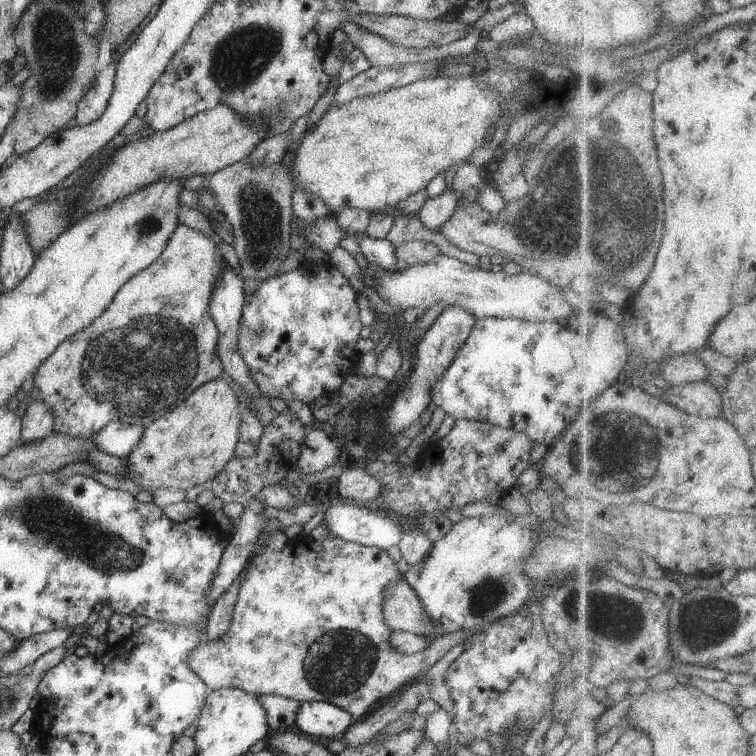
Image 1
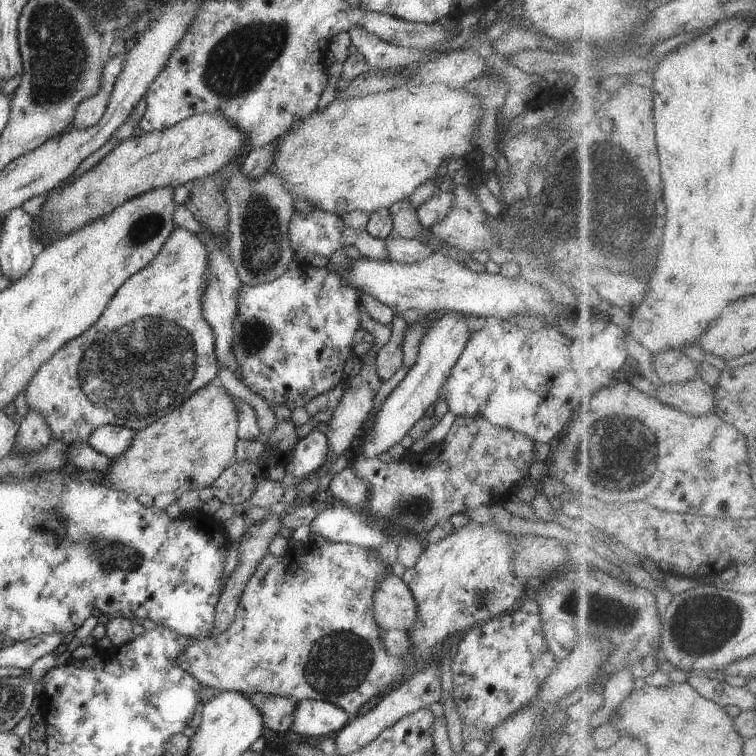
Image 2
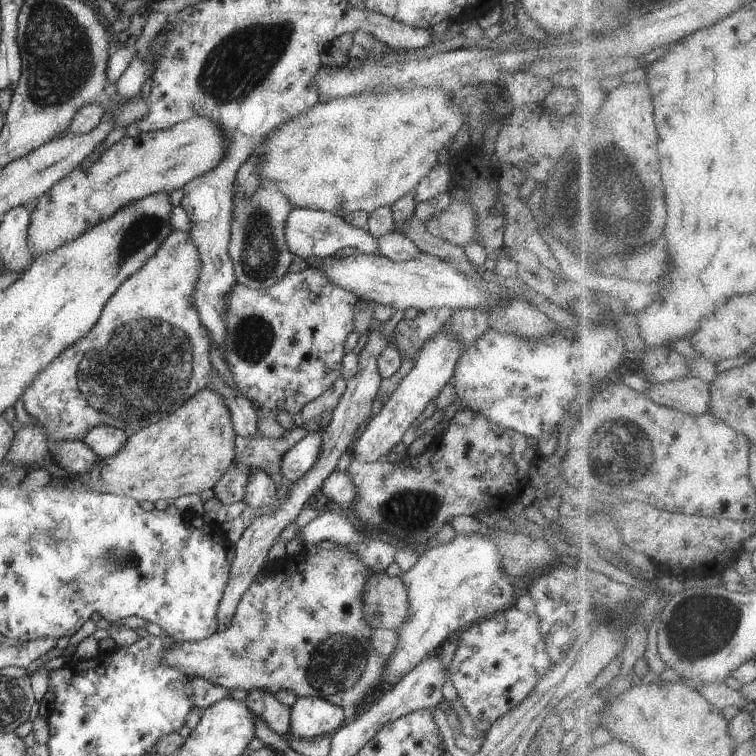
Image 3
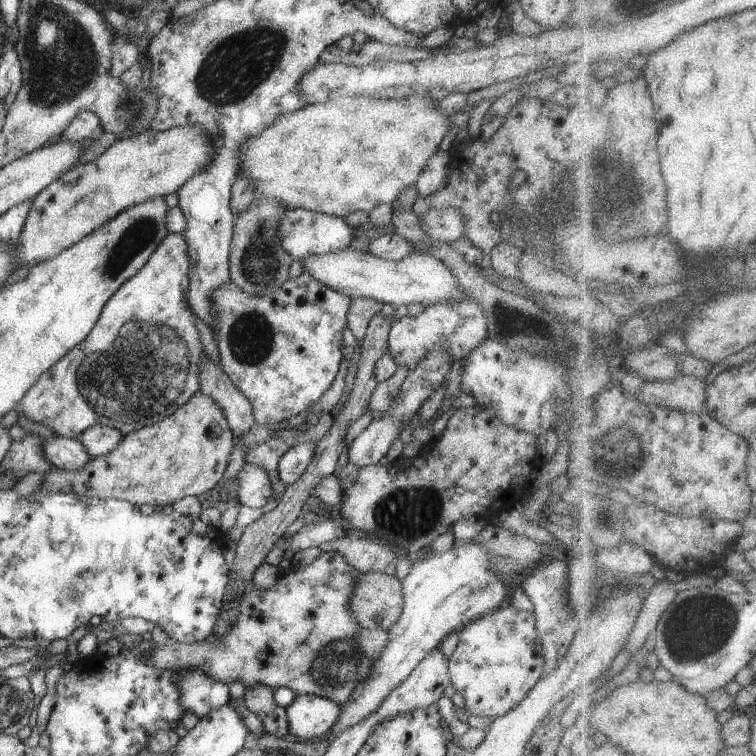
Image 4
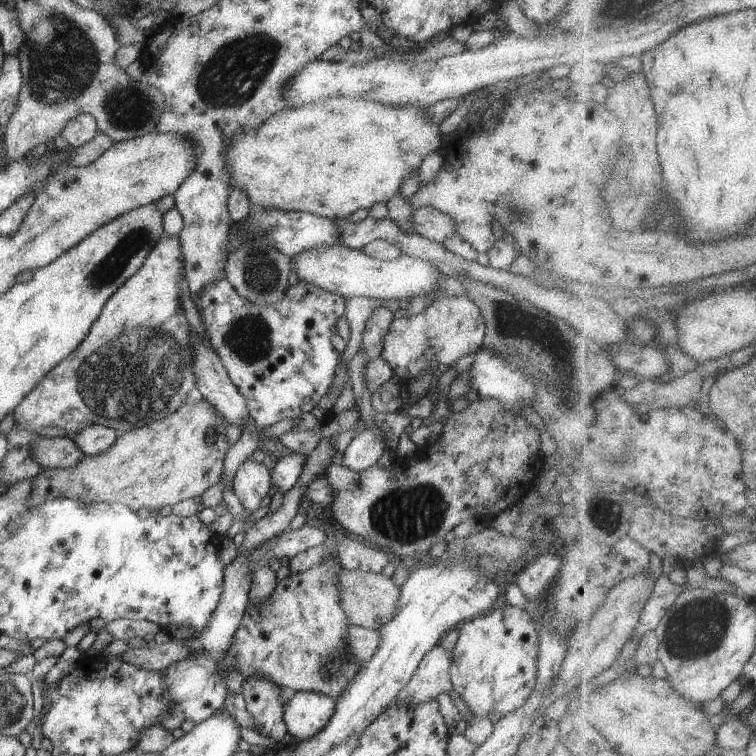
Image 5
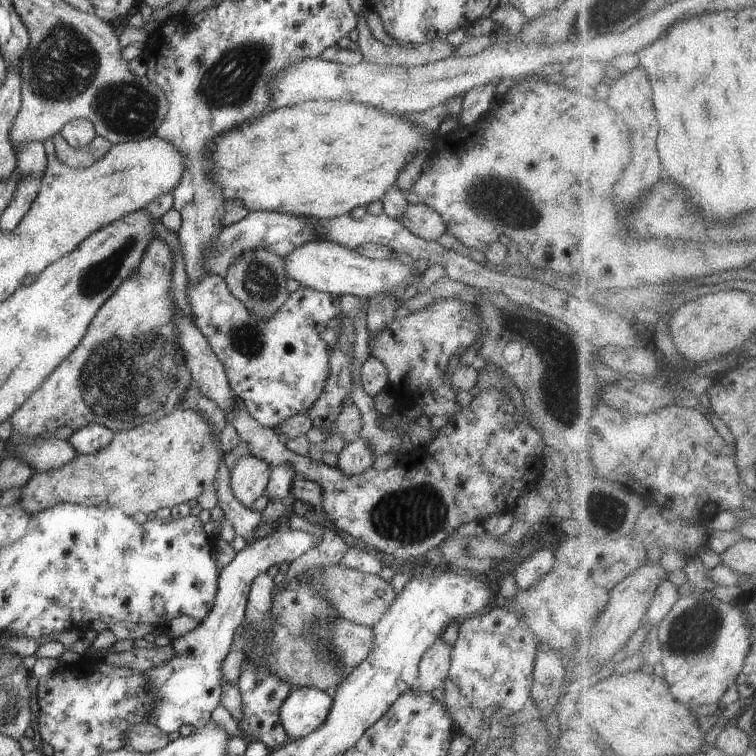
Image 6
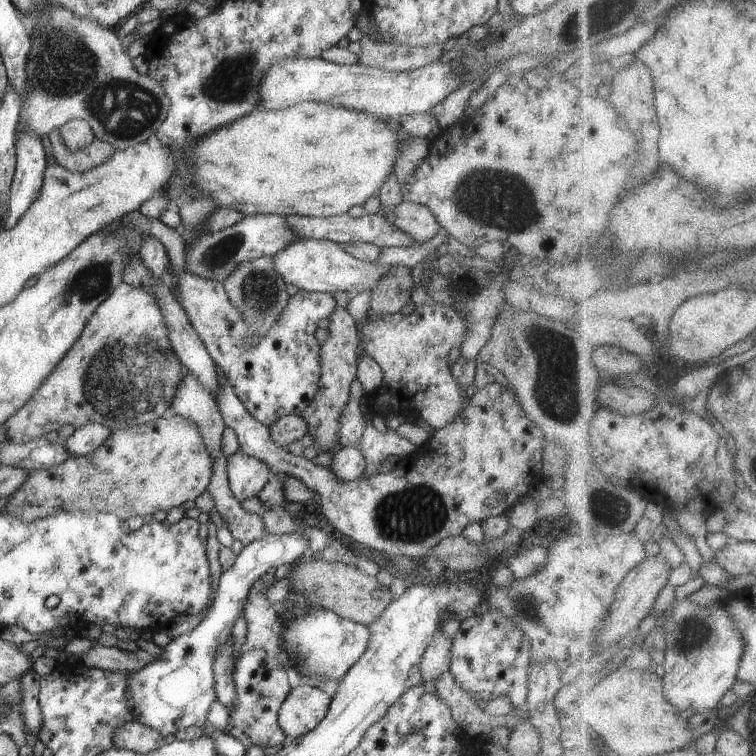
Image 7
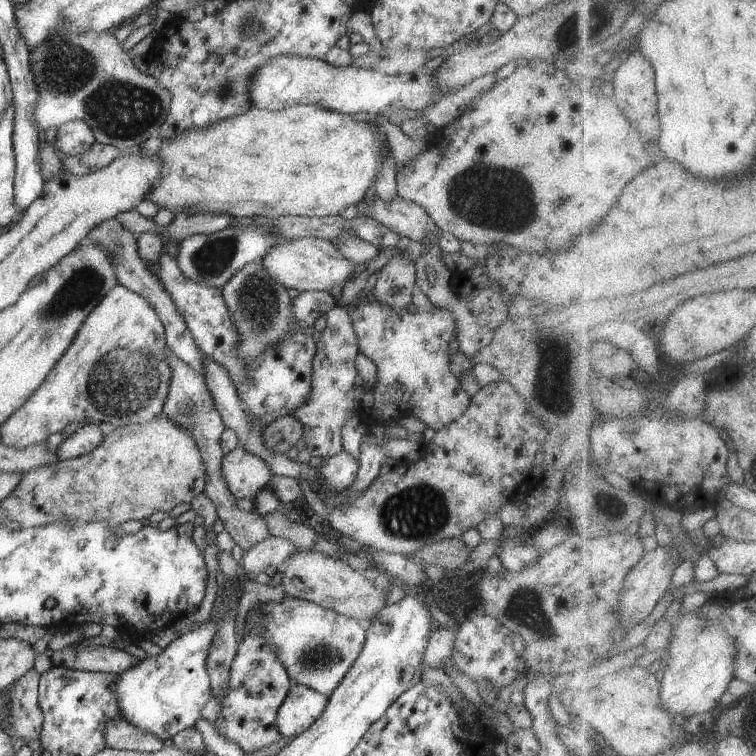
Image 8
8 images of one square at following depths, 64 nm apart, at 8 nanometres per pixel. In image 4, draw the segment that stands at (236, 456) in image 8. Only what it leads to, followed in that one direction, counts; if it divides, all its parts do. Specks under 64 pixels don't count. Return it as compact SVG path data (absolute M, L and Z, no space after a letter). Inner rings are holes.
M247 463L236 476L239 483L238 503L249 507L254 515L269 508L273 498L268 474L259 467Z

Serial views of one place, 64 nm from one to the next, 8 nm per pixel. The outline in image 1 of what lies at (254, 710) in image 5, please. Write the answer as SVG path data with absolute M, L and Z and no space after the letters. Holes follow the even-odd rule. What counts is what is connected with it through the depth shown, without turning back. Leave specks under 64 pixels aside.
M261 695L258 696L262 708L266 710L266 720L270 733L286 732L288 729L294 729L294 722L300 701L288 699L278 695Z

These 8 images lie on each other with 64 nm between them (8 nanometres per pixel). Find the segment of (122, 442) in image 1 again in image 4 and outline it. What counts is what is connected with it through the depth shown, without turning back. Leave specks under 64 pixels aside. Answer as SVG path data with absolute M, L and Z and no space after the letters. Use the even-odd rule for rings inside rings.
M103 425L88 428L78 439L92 457L104 457L113 452L124 436L117 429Z

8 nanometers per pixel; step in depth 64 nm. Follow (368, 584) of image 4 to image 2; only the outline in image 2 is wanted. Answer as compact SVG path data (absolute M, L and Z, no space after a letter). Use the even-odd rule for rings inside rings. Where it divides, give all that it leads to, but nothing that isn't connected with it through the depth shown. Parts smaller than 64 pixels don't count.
M396 575L384 578L372 596L374 620L382 630L415 630L418 606L406 583Z

